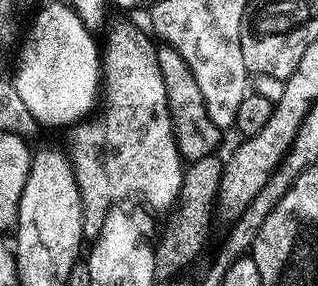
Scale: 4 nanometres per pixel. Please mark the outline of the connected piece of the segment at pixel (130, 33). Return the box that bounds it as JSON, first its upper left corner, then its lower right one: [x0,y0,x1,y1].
[66,22,186,240]

